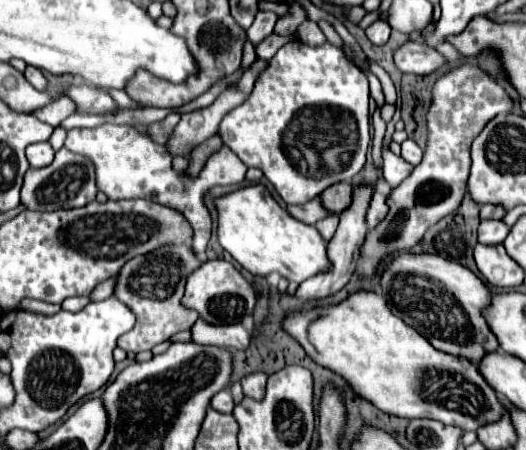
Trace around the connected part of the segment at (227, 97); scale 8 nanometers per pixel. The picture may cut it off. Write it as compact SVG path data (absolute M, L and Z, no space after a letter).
M255 60L255 62L245 70L245 74L239 78L239 82L237 82L233 88L227 88L225 92L221 92L221 96L219 96L211 106L201 108L201 110L193 110L193 112L189 112L189 114L183 114L183 116L181 116L181 122L177 124L177 128L175 128L175 132L173 132L173 138L169 138L169 142L167 142L167 148L169 148L171 156L189 156L195 146L199 146L199 144L205 142L209 136L213 136L213 134L219 130L221 118L223 118L227 112L231 112L235 106L241 106L241 104L249 98L249 94L251 94L251 90L253 90L253 84L257 82L257 78L261 76L261 72L263 72L267 66L269 66L269 60Z

